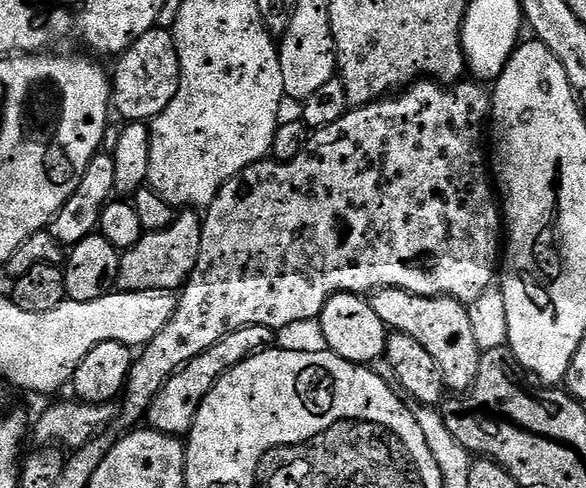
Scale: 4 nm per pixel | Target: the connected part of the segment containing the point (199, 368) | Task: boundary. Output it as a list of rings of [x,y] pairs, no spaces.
[[[246,326],[242,330],[234,330],[234,334],[226,334],[222,342],[214,342],[210,350],[202,350],[198,358],[186,362],[173,374],[170,379],[158,390],[154,402],[148,408],[146,424],[153,432],[161,432],[167,436],[177,438],[187,437],[188,431],[194,426],[194,418],[198,414],[198,406],[214,390],[214,386],[227,372],[238,362],[250,358],[256,352],[262,352],[265,348],[273,347],[273,329],[266,326]]]

